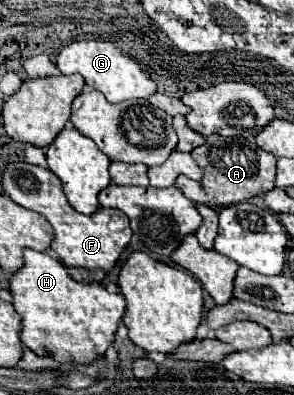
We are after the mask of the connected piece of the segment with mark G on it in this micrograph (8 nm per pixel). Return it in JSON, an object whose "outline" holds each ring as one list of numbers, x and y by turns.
{"outline":[[73,41,65,45,57,57,57,67,63,75,83,75,85,83,101,91,109,103,121,103,127,99,149,99,157,91,155,81,151,81,141,71,135,60,107,41]]}

